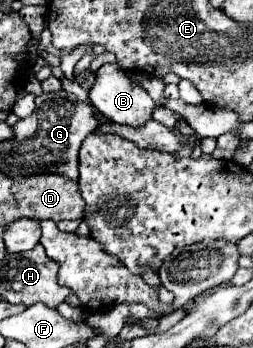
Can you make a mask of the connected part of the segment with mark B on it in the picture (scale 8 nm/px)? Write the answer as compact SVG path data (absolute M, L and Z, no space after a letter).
M107 63L97 71L97 81L89 91L89 99L103 117L111 119L113 123L131 127L141 127L147 121L151 121L155 109L155 103L149 97L149 93L137 81L131 81L131 77L117 63Z

